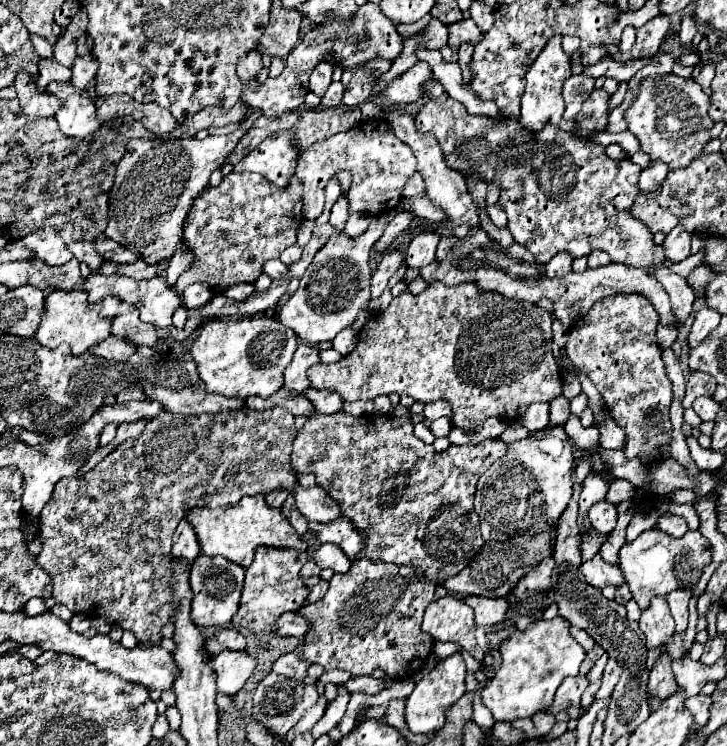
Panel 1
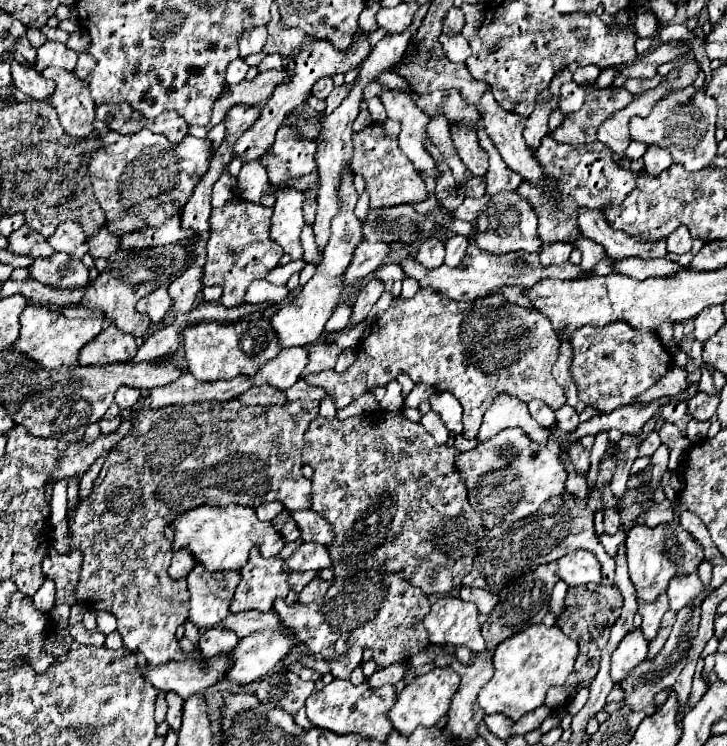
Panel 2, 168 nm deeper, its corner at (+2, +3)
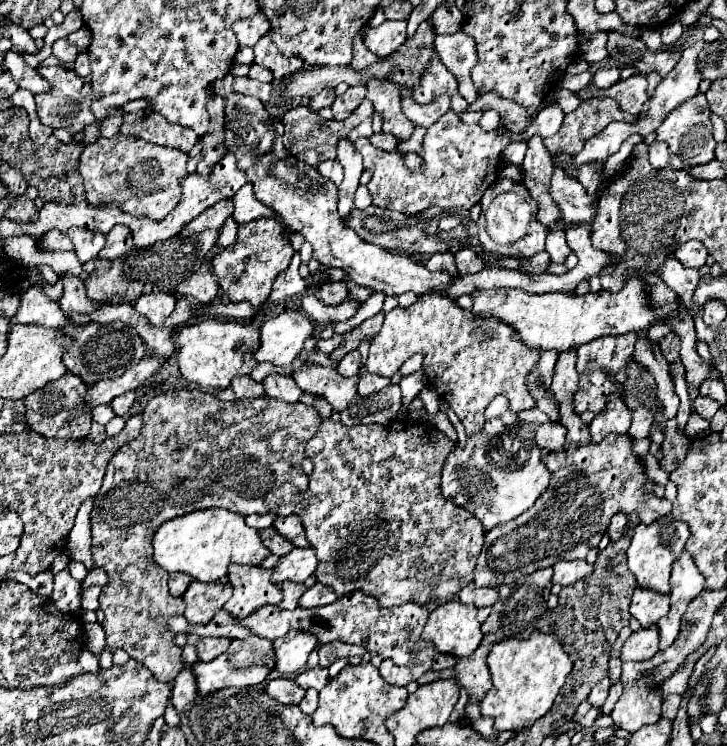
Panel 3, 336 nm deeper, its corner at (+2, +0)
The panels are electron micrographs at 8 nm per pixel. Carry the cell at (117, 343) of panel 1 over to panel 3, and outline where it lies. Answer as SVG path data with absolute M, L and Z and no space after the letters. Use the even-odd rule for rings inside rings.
M120 320L110 322L110 324L92 322L92 324L86 324L84 328L82 326L68 326L66 334L74 340L74 344L64 352L62 362L68 372L80 376L88 386L92 386L100 380L118 378L120 374L124 374L124 370L128 366L134 366L146 354L144 342L136 334L136 330L132 330L132 326L126 326Z

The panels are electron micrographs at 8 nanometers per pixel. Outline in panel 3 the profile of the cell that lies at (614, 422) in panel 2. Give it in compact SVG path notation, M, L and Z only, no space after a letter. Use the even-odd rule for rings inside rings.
M546 422L536 432L536 442L542 450L560 450L566 440L566 430L560 422Z

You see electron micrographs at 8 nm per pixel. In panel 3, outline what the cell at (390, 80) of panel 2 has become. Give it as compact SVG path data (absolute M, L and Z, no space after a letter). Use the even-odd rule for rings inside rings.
M352 86L346 90L346 94L338 96L332 104L332 112L334 112L334 120L342 120L342 118L348 118L348 114L352 114L360 102L364 100L366 96L366 86Z

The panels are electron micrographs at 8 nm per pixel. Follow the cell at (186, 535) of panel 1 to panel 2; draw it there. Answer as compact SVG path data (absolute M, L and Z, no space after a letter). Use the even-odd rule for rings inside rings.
M180 547L180 551L174 551L174 555L172 555L172 565L170 565L168 573L172 579L180 579L180 577L186 577L194 565L196 565L196 559L192 559L192 553L184 551L184 547Z

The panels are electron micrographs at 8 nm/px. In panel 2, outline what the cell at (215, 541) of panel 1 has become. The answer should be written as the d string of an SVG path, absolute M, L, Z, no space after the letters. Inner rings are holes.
M228 505L228 507L194 507L192 511L184 511L176 517L174 521L174 547L188 547L190 553L196 557L198 563L204 563L208 567L208 571L238 571L240 567L244 567L244 563L248 561L248 553L252 547L258 547L262 551L264 557L276 557L284 543L284 537L276 535L276 529L272 527L272 523L264 523L260 519L256 519L256 511L254 507L242 507L242 505Z

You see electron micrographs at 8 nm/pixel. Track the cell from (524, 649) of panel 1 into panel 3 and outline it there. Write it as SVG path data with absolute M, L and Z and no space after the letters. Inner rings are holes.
M534 630L526 640L496 642L488 652L488 668L492 674L492 688L480 702L482 716L494 718L494 730L524 730L542 718L554 704L572 660L564 652L560 640L554 634L542 634Z

